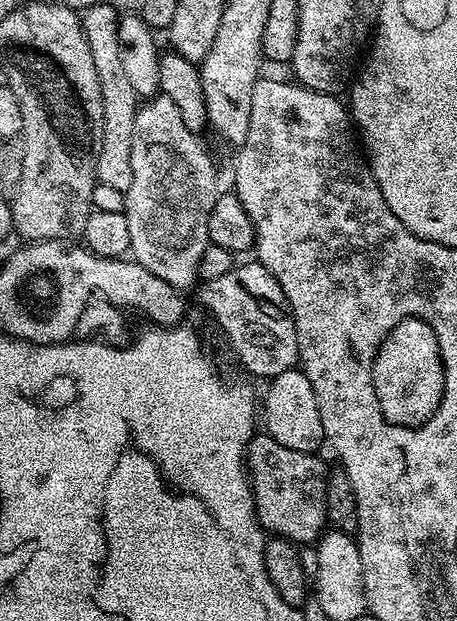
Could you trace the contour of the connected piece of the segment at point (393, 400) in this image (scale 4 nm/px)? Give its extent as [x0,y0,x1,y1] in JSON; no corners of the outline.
[376,321,440,425]

